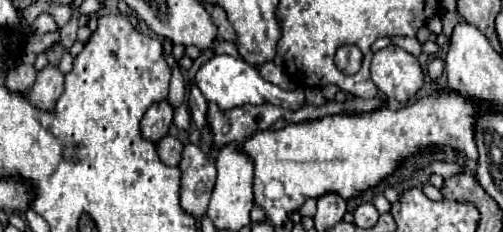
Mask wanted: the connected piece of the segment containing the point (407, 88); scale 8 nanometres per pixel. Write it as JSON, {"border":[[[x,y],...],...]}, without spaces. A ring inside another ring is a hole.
{"border":[[[386,46],[386,48],[378,50],[372,58],[370,72],[372,72],[372,80],[378,86],[378,90],[384,92],[386,98],[396,98],[400,104],[406,104],[410,98],[414,98],[424,82],[424,74],[422,74],[418,58],[398,46]]]}

